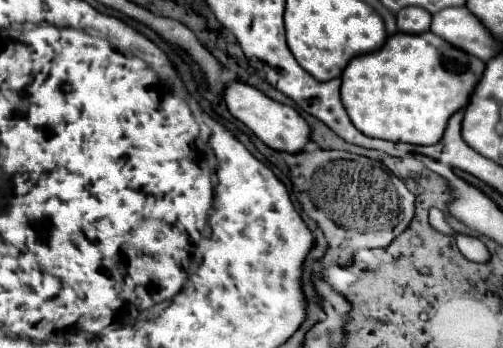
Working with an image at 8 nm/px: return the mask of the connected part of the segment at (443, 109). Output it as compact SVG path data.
M431 31L421 35L389 35L383 49L349 61L341 79L341 101L353 125L367 137L413 145L435 145L447 119L467 105L485 63Z

